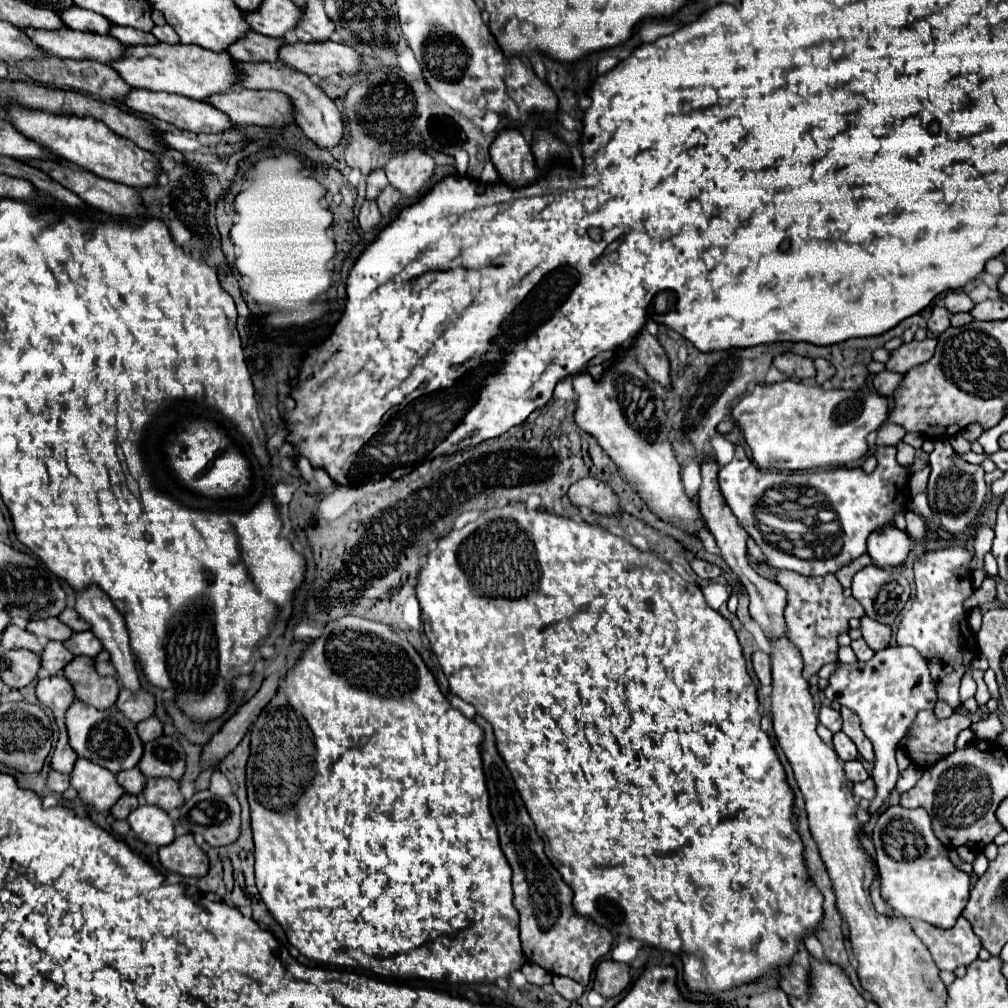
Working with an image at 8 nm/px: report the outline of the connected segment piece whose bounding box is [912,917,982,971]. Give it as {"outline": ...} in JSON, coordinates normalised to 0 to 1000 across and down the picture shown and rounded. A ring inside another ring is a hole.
{"outline":[[[950,910],[944,922],[925,920],[917,914],[905,914],[905,922],[913,928],[913,932],[917,932],[933,961],[946,963],[952,957],[962,957],[974,941],[972,930],[964,924],[964,918],[956,910]],[[952,916],[956,916],[956,922],[948,922]]]}

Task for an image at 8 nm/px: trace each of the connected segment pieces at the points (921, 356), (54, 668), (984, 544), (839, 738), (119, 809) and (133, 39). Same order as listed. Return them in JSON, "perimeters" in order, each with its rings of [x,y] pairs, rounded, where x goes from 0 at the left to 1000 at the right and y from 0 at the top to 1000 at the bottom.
{"perimeters":[[[[919,334],[917,338],[897,340],[893,346],[885,348],[885,352],[879,360],[879,366],[897,372],[901,366],[905,366],[913,360],[919,360],[927,352],[927,346],[929,346],[929,336],[927,334]]],[[[48,636],[44,646],[40,648],[42,654],[42,664],[50,670],[58,670],[62,662],[73,654],[73,650],[60,638],[60,636]]],[[[980,523],[970,525],[968,537],[966,537],[966,553],[964,553],[964,564],[972,564],[976,561],[976,551],[982,547],[986,535],[986,527]]],[[[829,727],[827,731],[825,731],[825,735],[827,735],[827,743],[829,743],[829,747],[831,747],[831,751],[835,753],[835,755],[845,755],[845,753],[851,753],[851,743],[849,743],[849,739],[847,739],[847,735],[839,729],[839,727]]],[[[123,787],[115,799],[109,803],[109,807],[113,809],[113,813],[125,813],[129,809],[129,805],[133,805],[137,801],[137,791],[135,789],[129,789],[129,787]]],[[[111,25],[111,37],[117,37],[117,41],[121,41],[123,45],[153,45],[153,43],[159,43],[151,33],[135,31],[135,29],[129,29],[129,27],[115,27],[115,25]]]]}

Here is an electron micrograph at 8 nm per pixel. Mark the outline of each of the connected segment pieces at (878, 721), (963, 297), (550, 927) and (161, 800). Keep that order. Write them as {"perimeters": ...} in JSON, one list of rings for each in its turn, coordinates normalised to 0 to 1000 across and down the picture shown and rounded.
{"perimeters":[[[[891,640],[879,642],[859,658],[855,656],[849,656],[845,660],[831,658],[831,664],[823,672],[823,680],[817,686],[817,689],[823,695],[829,695],[845,703],[853,711],[857,729],[867,739],[869,757],[865,763],[865,773],[869,775],[869,791],[865,793],[863,799],[863,807],[867,807],[883,791],[883,785],[891,775],[893,767],[889,763],[887,747],[893,735],[899,731],[911,705],[927,703],[929,699],[929,686],[921,660],[907,642],[891,642]]],[[[944,289],[944,291],[940,291],[938,295],[937,295],[937,299],[938,299],[938,307],[946,313],[946,311],[954,311],[954,309],[962,309],[964,305],[966,305],[966,301],[964,301],[964,297],[958,293],[958,291],[954,291],[954,289]]],[[[472,709],[470,717],[480,723],[478,755],[480,755],[482,781],[486,787],[486,805],[494,820],[498,844],[510,864],[508,882],[510,882],[510,900],[516,906],[518,943],[524,953],[540,959],[544,965],[562,967],[573,973],[575,977],[583,977],[591,953],[599,949],[607,939],[607,926],[591,916],[585,916],[585,912],[581,910],[569,910],[567,882],[558,874],[556,866],[548,860],[548,856],[540,848],[540,834],[534,830],[530,816],[510,779],[510,773],[492,743],[486,717],[476,709]]],[[[147,773],[141,791],[147,799],[155,799],[165,807],[183,797],[183,791],[177,785],[177,775],[173,773]]]]}

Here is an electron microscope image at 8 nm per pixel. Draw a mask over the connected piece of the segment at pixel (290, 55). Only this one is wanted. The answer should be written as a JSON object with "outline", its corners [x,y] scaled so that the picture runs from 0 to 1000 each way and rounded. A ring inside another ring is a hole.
{"outline":[[[331,41],[325,43],[290,43],[282,45],[278,59],[304,74],[315,74],[325,78],[327,74],[355,74],[359,68],[359,57],[353,49],[337,45]]]}

